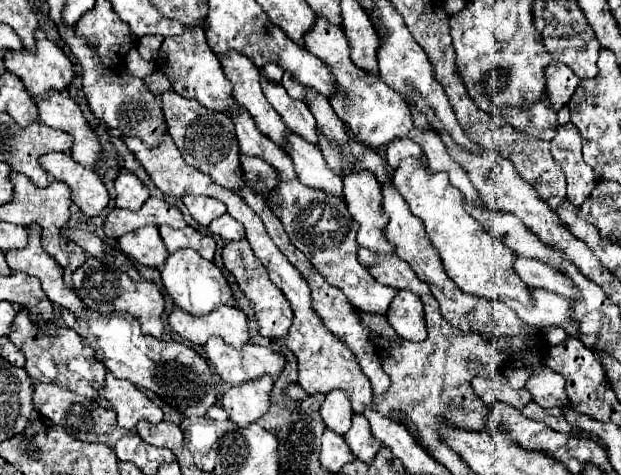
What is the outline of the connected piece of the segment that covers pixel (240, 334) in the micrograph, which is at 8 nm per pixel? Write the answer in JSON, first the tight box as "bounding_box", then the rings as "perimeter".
{"bounding_box":[169,306,249,348],"perimeter":[[[177,306],[169,314],[169,326],[185,340],[193,344],[207,342],[209,336],[221,336],[227,344],[239,348],[249,342],[249,330],[247,330],[247,316],[231,306],[219,306],[207,316],[191,316],[179,310]]]}

